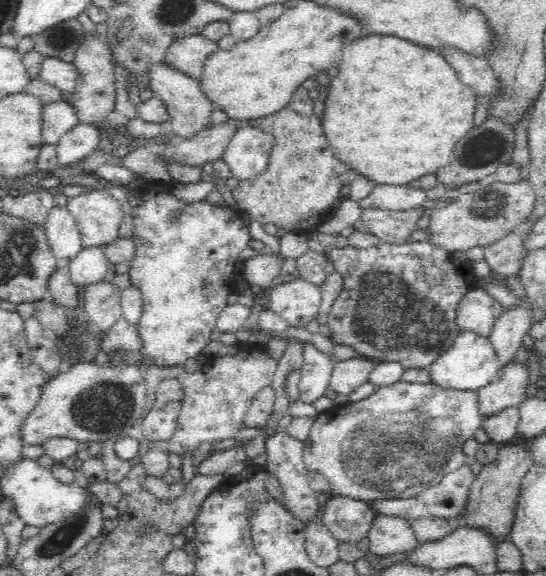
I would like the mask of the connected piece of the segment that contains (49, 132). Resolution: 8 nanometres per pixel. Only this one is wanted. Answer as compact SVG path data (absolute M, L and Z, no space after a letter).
M66 99L44 103L42 109L42 142L56 145L64 133L78 125L76 110Z

